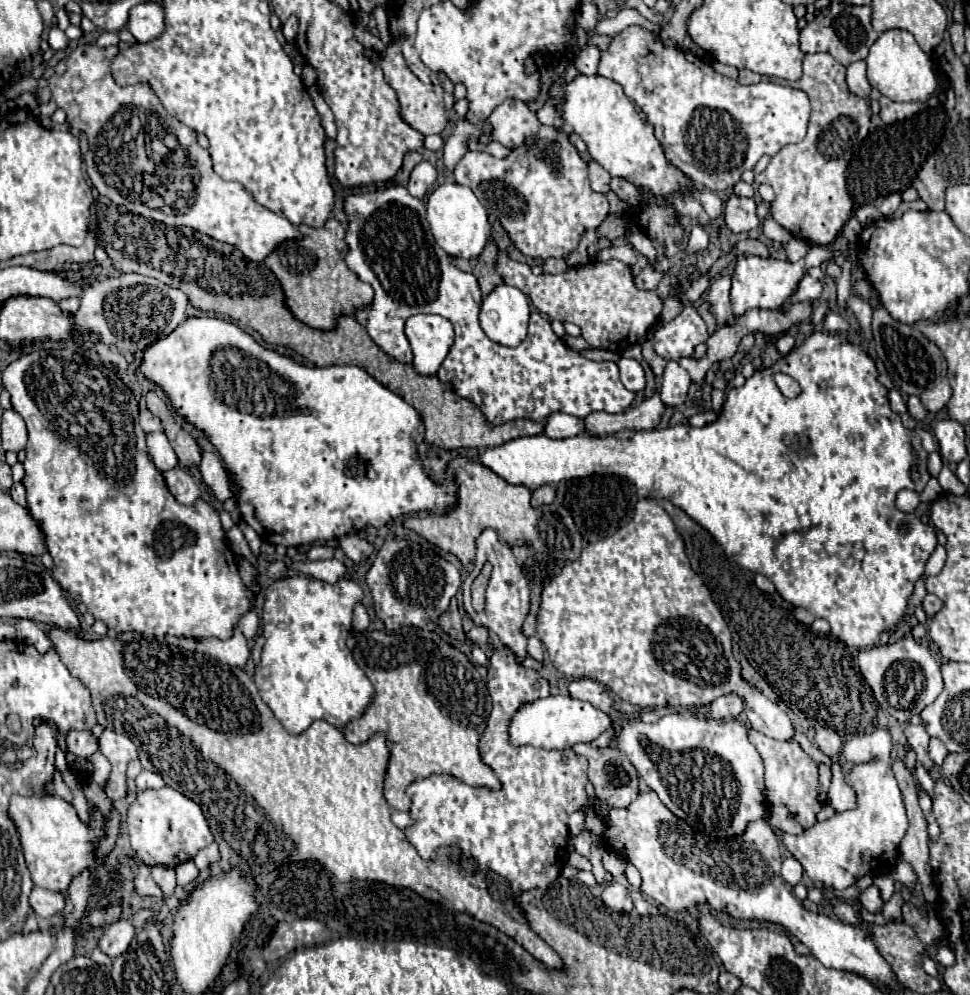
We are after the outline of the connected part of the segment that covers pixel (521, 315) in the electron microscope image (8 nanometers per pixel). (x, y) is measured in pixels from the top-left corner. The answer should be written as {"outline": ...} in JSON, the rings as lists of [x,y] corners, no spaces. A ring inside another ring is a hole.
{"outline":[[[502,284],[482,302],[480,326],[486,336],[502,346],[518,346],[528,334],[530,302],[524,292]]]}

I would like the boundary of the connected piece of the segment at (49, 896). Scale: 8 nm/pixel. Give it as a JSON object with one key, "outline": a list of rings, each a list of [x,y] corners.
{"outline":[[[34,886],[32,894],[30,894],[30,906],[38,916],[52,918],[56,914],[62,914],[62,910],[66,906],[66,900],[64,900],[62,894],[56,894],[56,892]]]}

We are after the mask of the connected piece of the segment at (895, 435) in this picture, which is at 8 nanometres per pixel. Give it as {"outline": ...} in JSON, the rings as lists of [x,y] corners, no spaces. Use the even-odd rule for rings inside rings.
{"outline":[[[814,330],[798,348],[794,348],[786,358],[782,358],[774,366],[754,372],[742,388],[732,388],[726,396],[726,402],[722,406],[720,416],[704,428],[692,428],[692,426],[678,424],[678,426],[670,426],[666,430],[656,428],[656,430],[648,430],[648,432],[634,432],[630,438],[618,438],[618,436],[602,436],[600,438],[600,436],[592,436],[592,434],[578,434],[574,438],[554,440],[548,436],[524,436],[524,438],[508,440],[496,448],[488,448],[478,458],[480,464],[484,464],[486,468],[490,468],[498,476],[502,476],[506,482],[522,484],[530,490],[536,490],[536,488],[552,484],[552,482],[574,480],[574,478],[582,478],[582,476],[594,476],[594,474],[596,476],[612,476],[612,474],[616,474],[616,476],[622,476],[622,480],[626,480],[628,484],[634,484],[640,498],[660,500],[660,496],[662,496],[662,498],[670,500],[674,506],[682,508],[692,520],[702,524],[702,528],[706,528],[714,536],[714,540],[718,540],[718,544],[724,548],[726,556],[730,556],[740,568],[770,578],[772,584],[776,586],[778,594],[786,602],[808,610],[816,618],[828,620],[834,636],[838,636],[846,646],[860,648],[860,650],[872,648],[884,630],[894,632],[900,624],[906,622],[906,608],[908,608],[910,596],[914,594],[914,584],[918,582],[918,578],[924,576],[924,566],[938,544],[934,528],[928,528],[920,522],[920,516],[924,512],[928,512],[928,508],[930,508],[926,502],[920,504],[914,514],[902,514],[894,508],[894,498],[900,490],[908,488],[914,492],[922,492],[926,488],[926,482],[930,480],[930,474],[926,470],[926,460],[928,460],[928,454],[922,448],[920,438],[914,432],[906,430],[900,422],[900,416],[890,410],[888,390],[878,382],[878,370],[876,370],[874,360],[860,346],[856,346],[848,340],[840,340],[838,334],[828,334],[828,332],[818,332],[818,330]],[[776,372],[784,372],[784,374],[796,376],[796,380],[802,378],[800,382],[806,382],[804,386],[800,386],[802,392],[794,400],[786,398],[786,402],[784,402],[784,396],[774,382]],[[872,414],[878,414],[878,418],[874,422],[870,422]],[[914,466],[920,468],[918,482],[912,480]]]}

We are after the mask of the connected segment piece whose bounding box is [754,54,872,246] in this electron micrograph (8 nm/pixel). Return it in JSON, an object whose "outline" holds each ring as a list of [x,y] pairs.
{"outline":[[[808,54],[804,58],[804,74],[796,82],[796,88],[802,88],[812,104],[808,134],[802,142],[774,154],[766,170],[756,174],[754,182],[774,188],[776,200],[770,204],[770,212],[780,226],[794,238],[808,240],[808,244],[828,246],[852,216],[846,168],[870,132],[872,110],[864,98],[848,90],[846,68],[830,54]]]}

